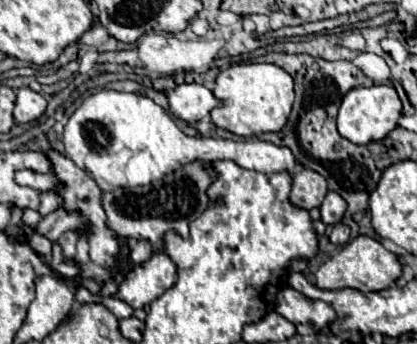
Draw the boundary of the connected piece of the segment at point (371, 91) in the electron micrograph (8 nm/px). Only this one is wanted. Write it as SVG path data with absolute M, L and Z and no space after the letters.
M391 85L359 87L359 89L351 89L343 97L343 103L339 107L339 117L337 117L337 129L351 143L365 145L371 141L381 141L387 133L391 133L397 127L399 117L401 117L401 101L397 97L397 91Z

